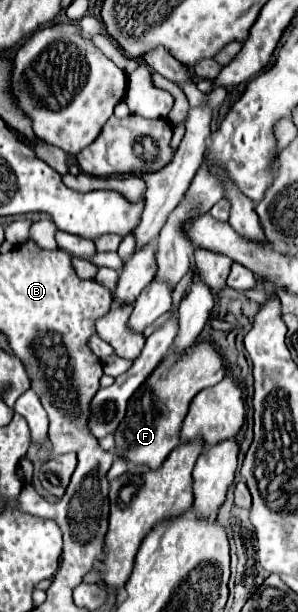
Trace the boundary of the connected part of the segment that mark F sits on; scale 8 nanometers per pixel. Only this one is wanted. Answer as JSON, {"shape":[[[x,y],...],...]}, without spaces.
{"shape":[[[208,341],[196,343],[186,355],[172,351],[148,377],[148,381],[134,393],[128,403],[126,417],[114,431],[114,455],[134,465],[146,465],[158,469],[174,447],[178,447],[178,433],[188,413],[190,401],[206,387],[220,383],[226,375],[224,361],[216,347]]]}

